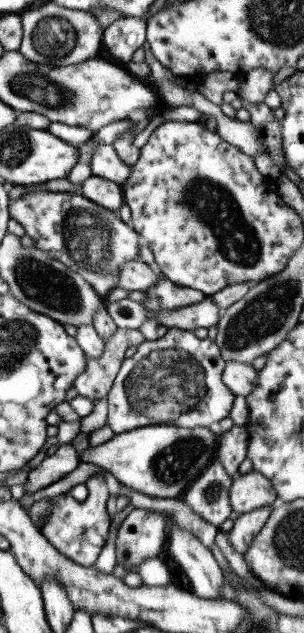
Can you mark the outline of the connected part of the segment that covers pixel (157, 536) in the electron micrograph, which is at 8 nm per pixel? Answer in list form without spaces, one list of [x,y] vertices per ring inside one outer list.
[[[133,508],[116,531],[115,564],[135,569],[143,560],[158,557],[166,537],[166,515],[153,508]]]

